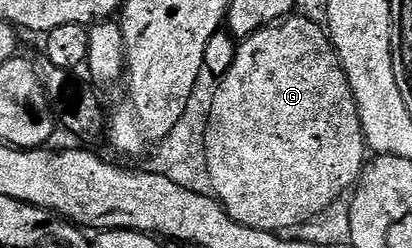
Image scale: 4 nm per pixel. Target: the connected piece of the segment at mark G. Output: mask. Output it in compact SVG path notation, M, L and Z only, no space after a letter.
M291 16L283 21L275 22L273 26L266 26L262 30L256 31L251 38L245 39L241 43L242 46L234 54L234 59L230 62L230 67L226 70L226 75L222 78L222 83L216 86L210 100L210 119L208 120L208 128L206 129L206 155L208 156L208 176L210 177L210 188L213 197L221 202L222 207L232 216L232 220L236 220L240 224L244 224L248 228L256 228L257 230L268 230L271 232L290 232L295 227L305 224L306 221L312 220L317 213L324 212L326 208L334 201L341 199L347 192L353 191L357 187L362 172L366 168L368 161L368 147L364 136L362 135L362 125L360 124L360 116L356 108L356 100L352 96L352 88L348 84L348 76L342 71L342 61L338 58L338 51L334 48L334 43L330 41L329 33L319 23L313 22L301 16Z

